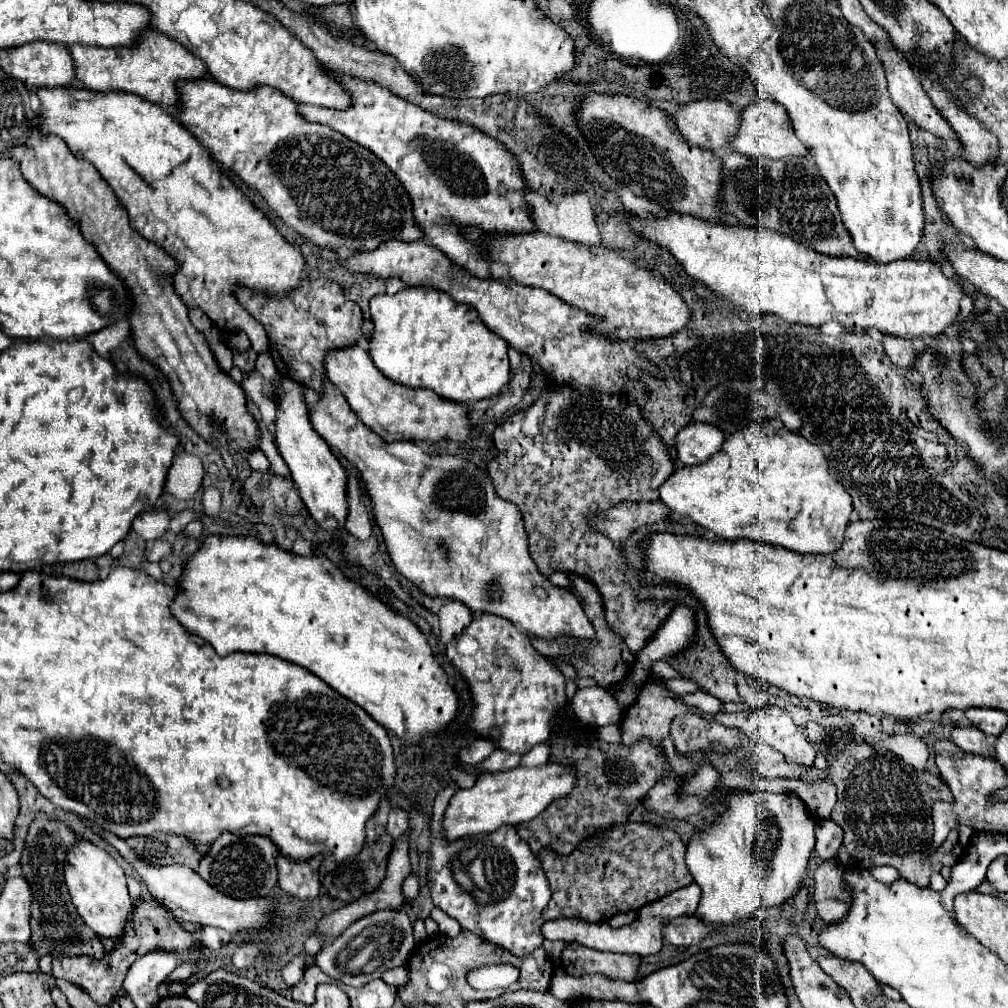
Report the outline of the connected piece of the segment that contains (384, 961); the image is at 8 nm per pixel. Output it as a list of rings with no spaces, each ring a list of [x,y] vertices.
[[[378,910],[372,912],[356,922],[352,922],[342,936],[338,936],[334,942],[326,944],[316,956],[314,964],[322,968],[330,978],[360,988],[368,984],[370,980],[380,978],[386,970],[404,966],[414,950],[414,936],[412,936],[412,922],[406,912],[396,910]]]

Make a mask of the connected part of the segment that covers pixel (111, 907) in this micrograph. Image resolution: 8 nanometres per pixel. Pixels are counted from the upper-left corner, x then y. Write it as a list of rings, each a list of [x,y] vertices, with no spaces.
[[[76,840],[74,848],[68,852],[66,858],[66,884],[70,888],[72,902],[80,914],[80,918],[100,936],[106,940],[120,940],[124,926],[130,922],[134,912],[134,902],[130,900],[126,874],[116,864],[116,860],[102,848],[94,846],[88,840]]]

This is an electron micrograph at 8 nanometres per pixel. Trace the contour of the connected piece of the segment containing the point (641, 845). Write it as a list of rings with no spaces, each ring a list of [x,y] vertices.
[[[628,822],[610,828],[604,836],[596,840],[588,840],[580,844],[570,856],[554,856],[552,850],[542,850],[540,860],[544,866],[544,874],[550,882],[552,900],[544,908],[542,916],[544,920],[554,918],[580,918],[586,922],[606,922],[612,916],[628,910],[640,910],[642,906],[656,902],[658,896],[670,894],[682,886],[688,886],[692,882],[692,876],[684,862],[686,844],[678,838],[676,832],[662,826],[650,826],[640,822]]]

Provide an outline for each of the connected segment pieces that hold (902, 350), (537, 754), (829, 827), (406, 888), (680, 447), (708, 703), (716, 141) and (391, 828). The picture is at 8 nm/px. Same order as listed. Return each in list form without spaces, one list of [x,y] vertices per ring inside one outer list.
[[[884,336],[884,348],[890,360],[906,370],[914,370],[916,358],[926,350],[926,344],[922,338],[918,340],[898,340],[894,336]]]
[[[542,742],[542,744],[534,746],[526,756],[522,756],[520,766],[544,766],[548,752],[550,752],[550,748],[546,748],[546,742]]]
[[[816,820],[816,854],[822,860],[830,860],[836,856],[842,844],[842,828],[832,820]]]
[[[410,874],[410,876],[404,880],[404,884],[402,884],[402,894],[404,894],[408,900],[414,900],[414,898],[418,896],[418,890],[420,890],[420,886],[418,886],[418,876],[416,876],[416,874]]]
[[[690,422],[682,432],[678,432],[676,450],[678,460],[684,466],[702,464],[706,458],[710,458],[724,442],[724,434],[714,424],[704,422]]]
[[[696,692],[696,694],[686,694],[682,696],[682,702],[686,702],[688,706],[698,708],[704,714],[718,714],[724,708],[722,700],[716,700],[714,696],[706,694],[706,692]]]
[[[696,100],[676,110],[674,122],[690,144],[706,150],[728,148],[728,138],[738,128],[738,112],[726,100]]]
[[[394,806],[388,814],[388,822],[386,822],[386,832],[392,834],[394,838],[402,836],[408,830],[408,812]]]

